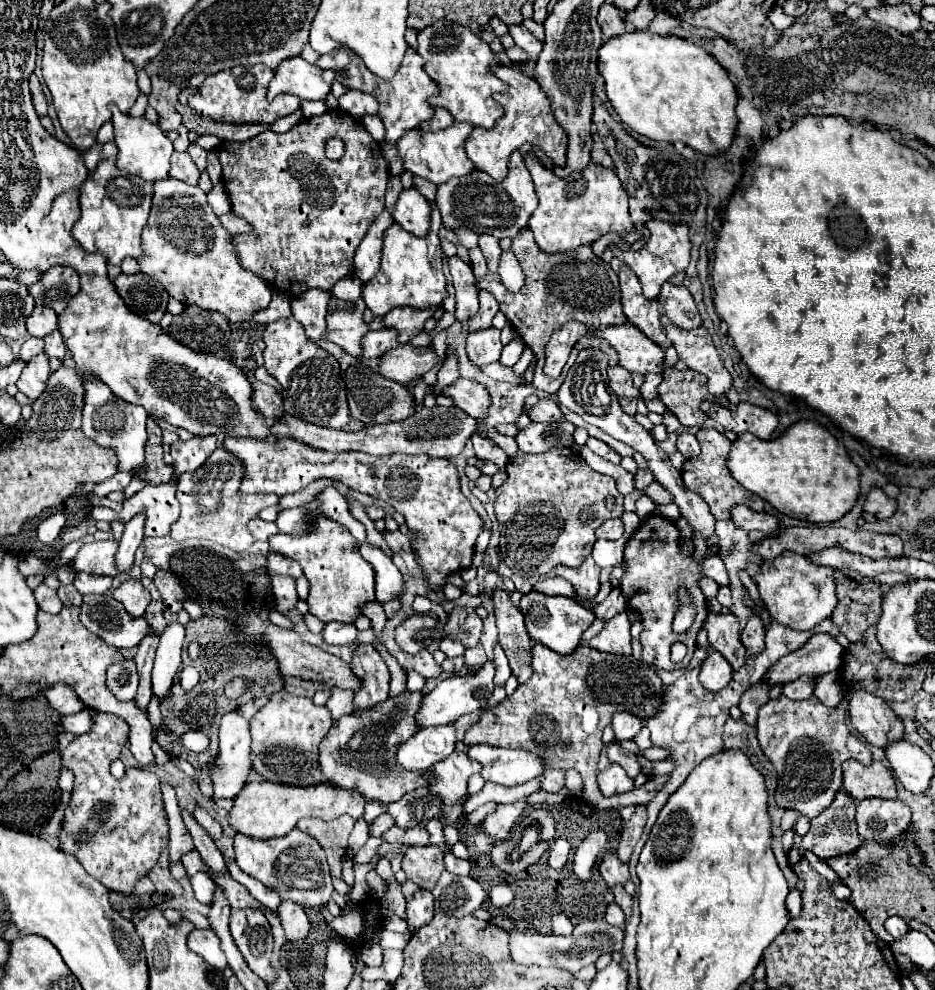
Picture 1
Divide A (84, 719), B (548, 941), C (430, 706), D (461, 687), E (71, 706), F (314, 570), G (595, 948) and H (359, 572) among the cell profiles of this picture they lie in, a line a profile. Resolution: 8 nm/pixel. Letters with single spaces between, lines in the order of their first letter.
A
B G
C D
E
F H

